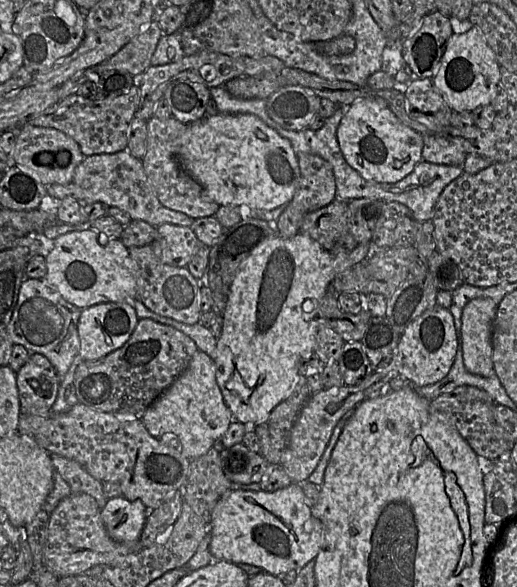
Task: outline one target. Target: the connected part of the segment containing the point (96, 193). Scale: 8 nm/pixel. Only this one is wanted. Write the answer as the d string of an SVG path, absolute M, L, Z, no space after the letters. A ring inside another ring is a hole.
M127 149L116 153L85 156L75 168L72 182L82 190L83 205L102 202L127 212L132 220L143 220L154 227L164 223L191 227L194 221L186 214L161 204L141 159L132 156Z

